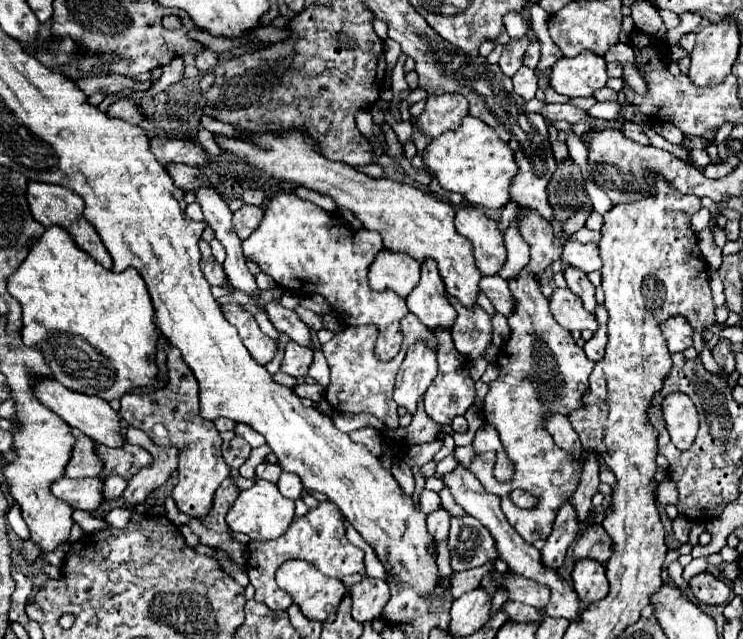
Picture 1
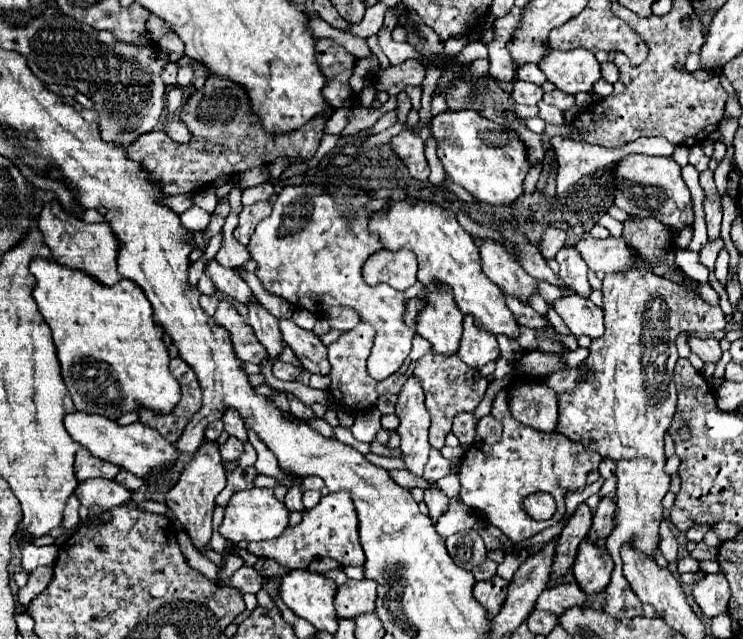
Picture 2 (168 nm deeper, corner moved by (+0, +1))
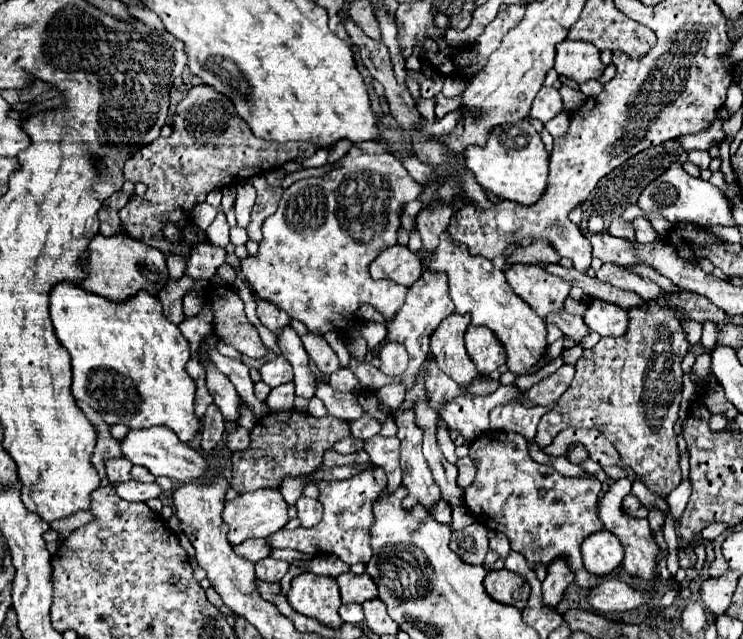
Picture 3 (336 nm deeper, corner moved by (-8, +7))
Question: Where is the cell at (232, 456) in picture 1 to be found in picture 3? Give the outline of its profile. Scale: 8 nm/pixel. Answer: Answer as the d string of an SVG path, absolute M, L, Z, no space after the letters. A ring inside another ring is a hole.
M236 426L230 434L228 434L228 448L232 452L240 452L242 448L248 448L248 430L242 426Z

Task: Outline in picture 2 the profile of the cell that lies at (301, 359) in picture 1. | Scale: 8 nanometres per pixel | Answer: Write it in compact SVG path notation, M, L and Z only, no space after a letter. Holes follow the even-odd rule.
M274 362L274 376L280 380L298 380L302 374L300 366L294 364L284 364L284 362Z

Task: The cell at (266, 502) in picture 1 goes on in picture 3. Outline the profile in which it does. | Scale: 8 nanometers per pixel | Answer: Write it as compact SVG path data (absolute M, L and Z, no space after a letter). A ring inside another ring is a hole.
M272 488L272 490L254 490L254 492L238 494L234 500L228 500L222 512L222 520L230 526L230 532L228 532L230 544L236 546L248 538L266 538L272 532L282 530L290 518L288 518L288 506L280 490Z

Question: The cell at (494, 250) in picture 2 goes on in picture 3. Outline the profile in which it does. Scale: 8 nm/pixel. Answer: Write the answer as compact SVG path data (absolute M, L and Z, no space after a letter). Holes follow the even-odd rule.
M508 266L504 270L510 288L540 316L556 314L562 310L564 300L572 288L570 282L544 272L540 266Z

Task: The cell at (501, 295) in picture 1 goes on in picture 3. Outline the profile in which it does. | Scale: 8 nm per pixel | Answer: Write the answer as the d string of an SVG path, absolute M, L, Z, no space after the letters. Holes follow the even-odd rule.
M560 312L556 316L548 316L546 322L554 322L564 332L564 336L574 340L576 344L590 332L588 326L584 324L582 316L574 316L574 314L568 314L568 312Z

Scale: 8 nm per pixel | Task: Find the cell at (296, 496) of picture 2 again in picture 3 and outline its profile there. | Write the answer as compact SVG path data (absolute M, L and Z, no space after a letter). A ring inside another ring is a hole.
M302 496L296 502L296 510L298 510L298 520L302 528L312 528L322 520L322 508L318 500Z

